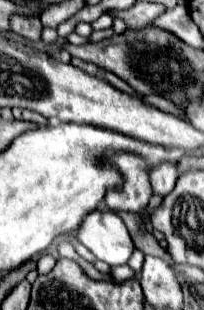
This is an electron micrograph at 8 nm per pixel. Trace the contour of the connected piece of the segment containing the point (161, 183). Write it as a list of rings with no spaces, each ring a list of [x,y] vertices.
[[[169,164],[159,166],[159,170],[153,170],[149,174],[153,194],[159,194],[159,196],[167,196],[173,190],[175,180],[177,180],[177,166],[169,166]]]

